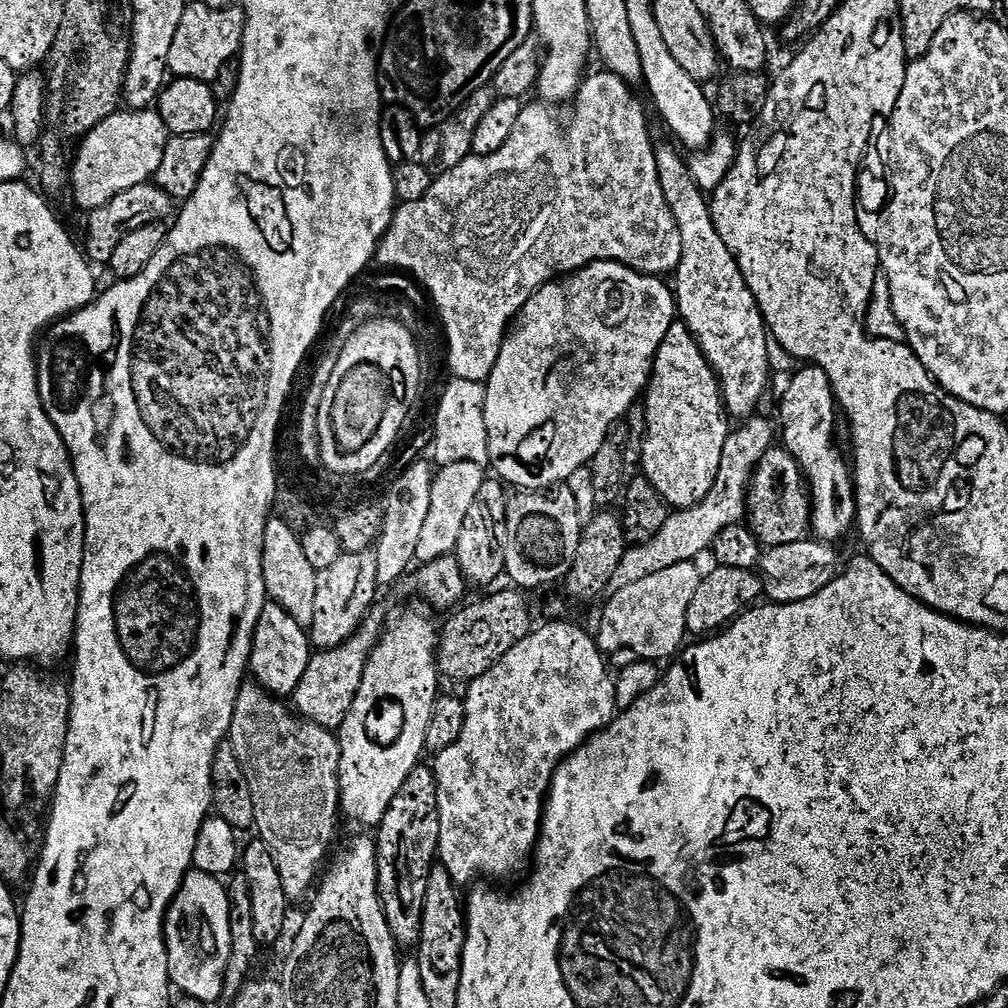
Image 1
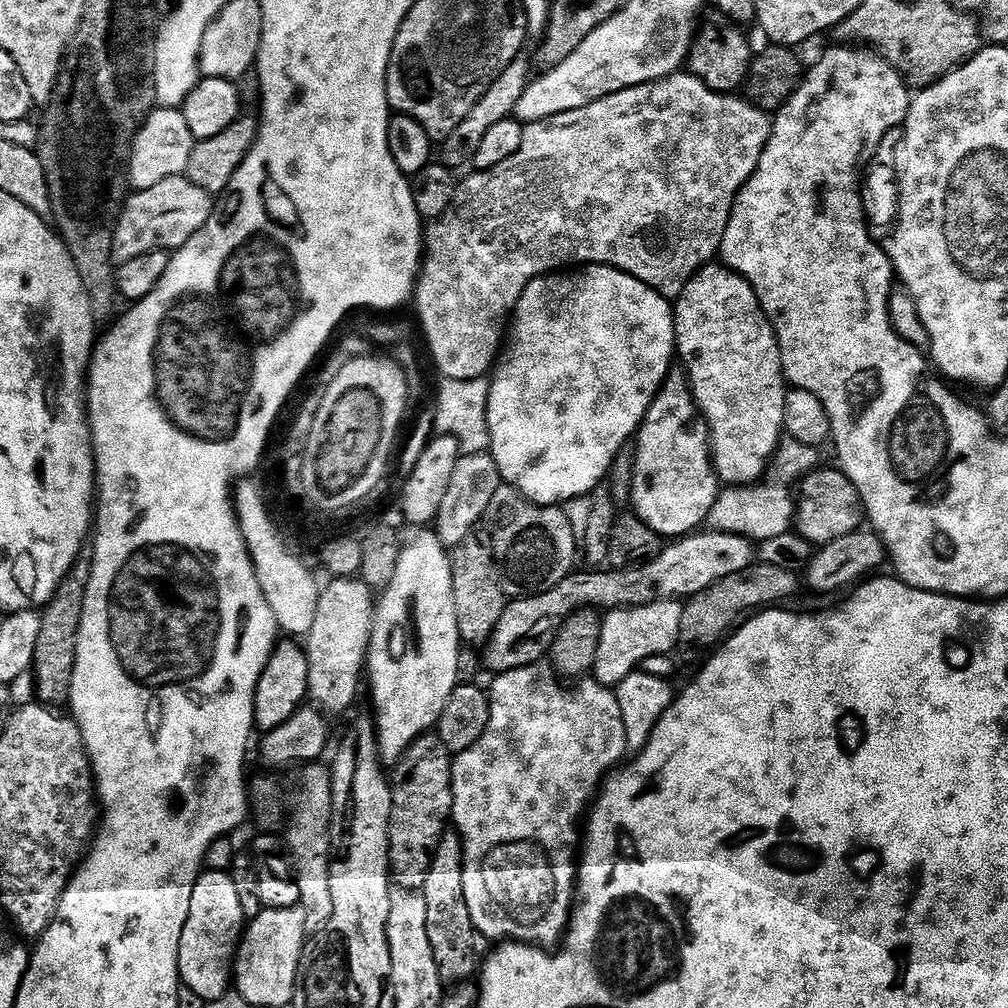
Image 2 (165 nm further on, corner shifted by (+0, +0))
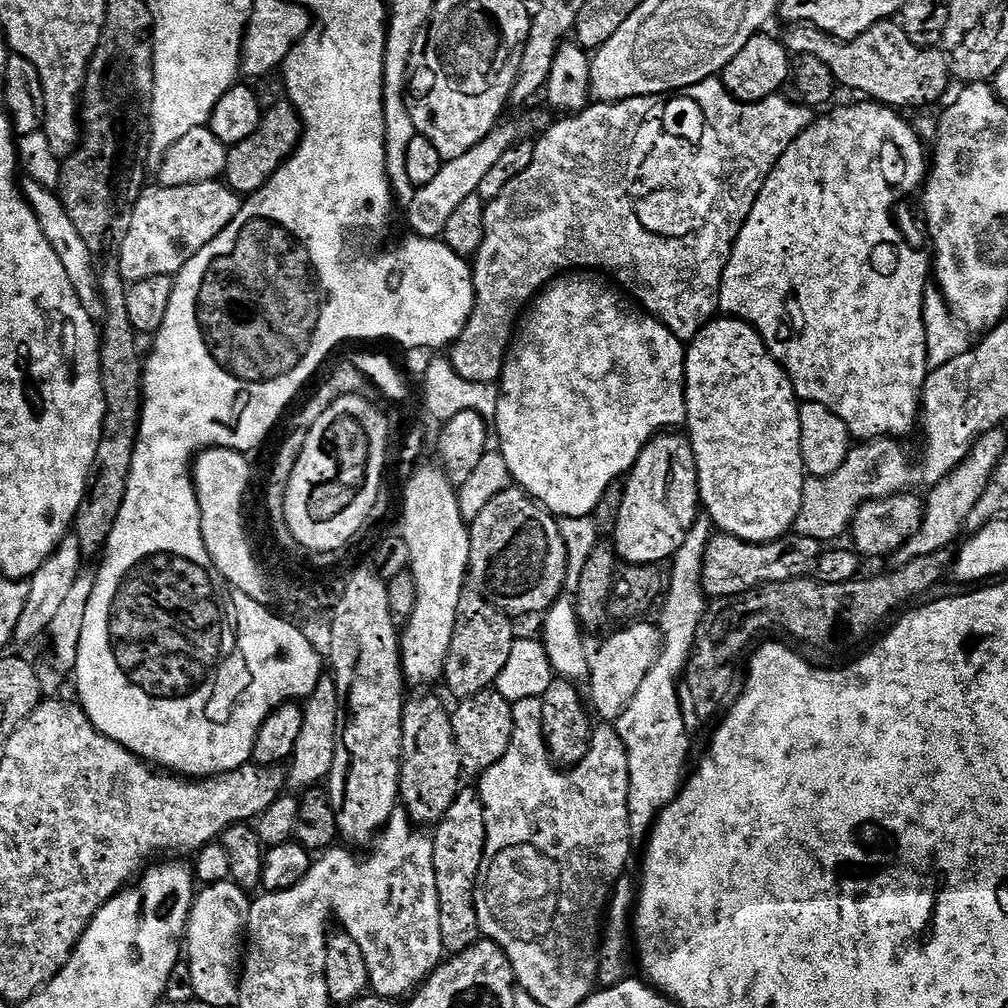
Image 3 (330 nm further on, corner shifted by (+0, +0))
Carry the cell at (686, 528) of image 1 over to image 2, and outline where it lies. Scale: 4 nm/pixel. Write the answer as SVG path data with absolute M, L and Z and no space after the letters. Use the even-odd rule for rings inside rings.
M785 435L759 482L747 486L728 486L721 491L708 515L707 527L714 532L745 536L753 542L778 538L778 534L793 531L798 503L794 493L804 477L817 471L821 461L816 452L819 451L813 445L803 444L793 436Z

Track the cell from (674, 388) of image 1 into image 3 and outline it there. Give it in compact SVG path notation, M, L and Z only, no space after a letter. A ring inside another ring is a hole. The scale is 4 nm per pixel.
M665 430L652 437L647 446L640 452L632 471L627 473L628 485L623 485L623 496L620 508L617 510L616 527L614 529L614 547L617 557L624 564L655 564L663 565L671 561L675 552L679 549L687 531L695 522L701 511L700 487L698 486L698 474L694 462L694 450L687 435L676 430Z

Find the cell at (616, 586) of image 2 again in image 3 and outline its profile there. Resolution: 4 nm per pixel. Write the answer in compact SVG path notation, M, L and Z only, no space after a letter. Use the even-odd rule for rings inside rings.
M713 534L705 546L703 566L703 593L708 598L737 596L743 592L755 592L764 584L798 580L809 575L817 565L822 551L821 541L799 534L789 534L755 544L733 536Z

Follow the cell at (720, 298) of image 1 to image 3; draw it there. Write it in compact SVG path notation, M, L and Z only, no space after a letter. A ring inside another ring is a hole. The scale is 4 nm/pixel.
M717 315L701 328L693 340L687 341L684 354L684 397L686 398L686 435L694 450L694 462L698 474L700 487L700 503L703 511L712 519L713 525L723 535L733 536L746 542L761 544L770 540L777 540L789 535L793 531L796 518L802 508L802 494L806 469L802 458L802 426L800 425L800 404L796 398L796 391L786 374L784 367L770 354L764 345L764 339L744 320L734 316Z

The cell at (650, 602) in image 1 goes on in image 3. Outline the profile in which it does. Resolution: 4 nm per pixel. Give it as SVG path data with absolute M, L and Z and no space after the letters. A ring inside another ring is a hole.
M632 622L621 632L616 632L604 645L601 646L590 660L590 685L592 684L592 700L590 696L590 704L600 715L599 719L604 722L615 721L617 716L621 716L625 706L634 698L634 694L638 694L638 686L642 686L642 678L646 678L646 674L650 670L650 666L656 661L656 657L661 652L661 636L660 630L655 623L644 624L648 622Z

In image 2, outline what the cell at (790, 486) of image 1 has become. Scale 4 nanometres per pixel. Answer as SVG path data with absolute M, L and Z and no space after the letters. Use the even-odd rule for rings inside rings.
M835 467L823 468L811 472L799 485L794 521L795 531L814 546L830 544L852 532L859 532L866 520L864 501L860 499L854 482Z

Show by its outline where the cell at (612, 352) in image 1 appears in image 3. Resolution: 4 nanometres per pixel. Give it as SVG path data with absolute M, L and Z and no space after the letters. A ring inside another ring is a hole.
M572 270L561 274L545 284L525 307L512 334L508 355L504 357L504 369L498 381L500 397L494 421L494 432L500 435L498 451L504 456L511 479L523 488L537 504L543 506L557 518L577 519L593 515L599 499L608 487L617 483L632 471L642 449L653 436L675 429L686 421L686 398L684 397L685 345L658 318L637 306L623 291L617 290L603 275L588 270Z

